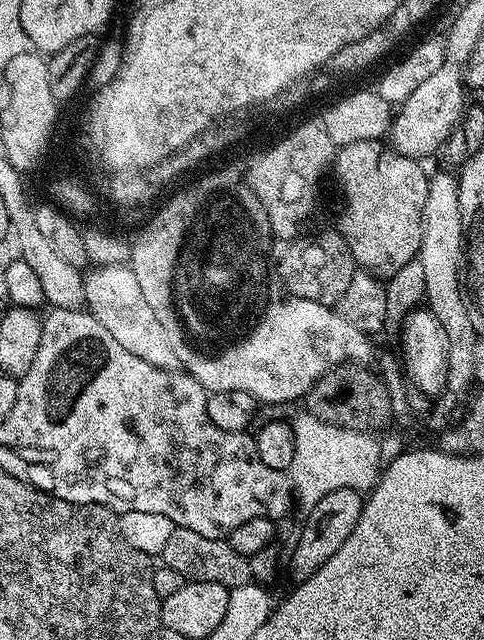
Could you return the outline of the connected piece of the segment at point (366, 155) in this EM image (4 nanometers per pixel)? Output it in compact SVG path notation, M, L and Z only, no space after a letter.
M378 139L354 141L354 145L346 145L336 152L334 171L343 179L338 191L344 194L344 212L340 215L338 230L357 264L373 275L387 277L398 273L402 265L410 265L410 261L419 256L430 182L429 172L424 172L420 163L423 162L419 158L404 155L387 142Z

